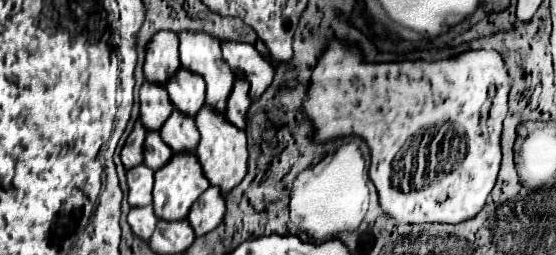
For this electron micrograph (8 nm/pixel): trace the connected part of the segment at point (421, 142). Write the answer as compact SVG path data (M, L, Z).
M332 42L312 72L310 94L306 94L304 112L310 114L312 126L316 130L316 134L314 134L316 142L326 142L326 140L340 138L340 136L364 138L364 142L368 144L370 154L372 154L370 180L376 186L380 206L386 214L390 214L398 222L406 222L406 224L426 224L426 222L460 224L468 218L474 218L474 214L478 214L478 210L482 210L490 190L494 188L494 182L496 182L496 176L500 170L500 160L502 160L500 134L502 134L502 120L508 112L508 92L510 92L510 78L508 78L508 72L504 68L502 58L498 58L498 54L494 50L478 50L478 52L468 50L468 52L454 56L454 58L438 60L438 62L422 62L422 60L408 62L406 60L406 62L390 62L390 64L366 64L366 62L362 62L358 48L346 46L342 42Z

